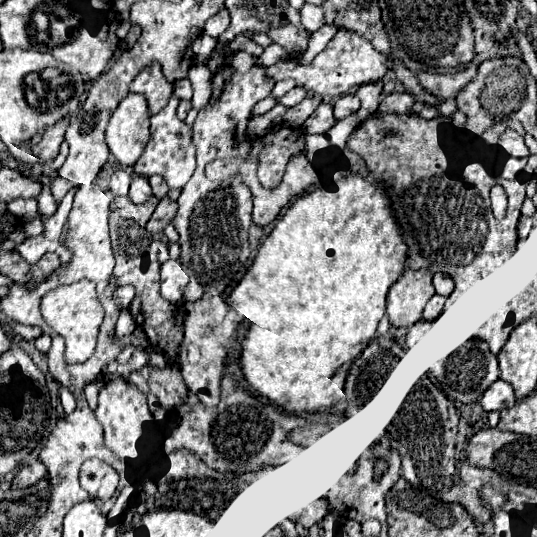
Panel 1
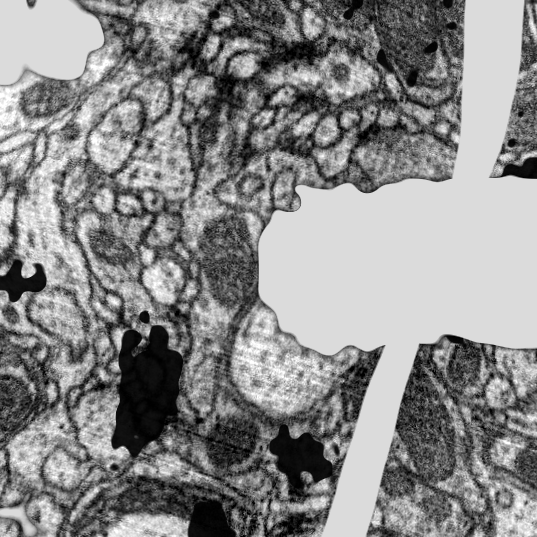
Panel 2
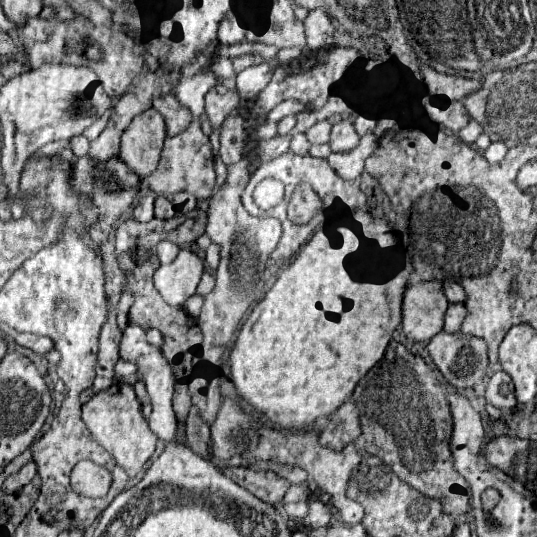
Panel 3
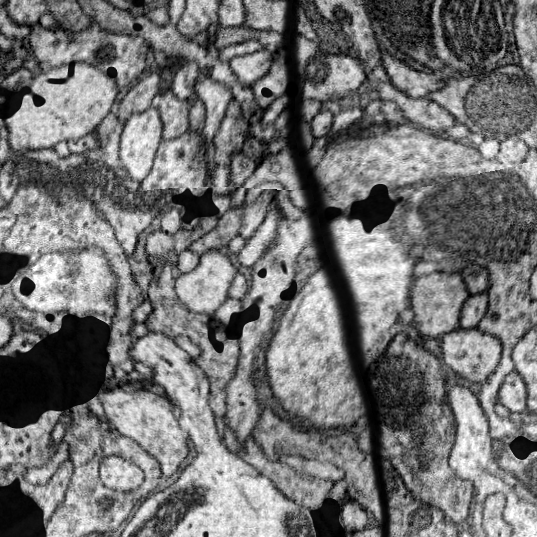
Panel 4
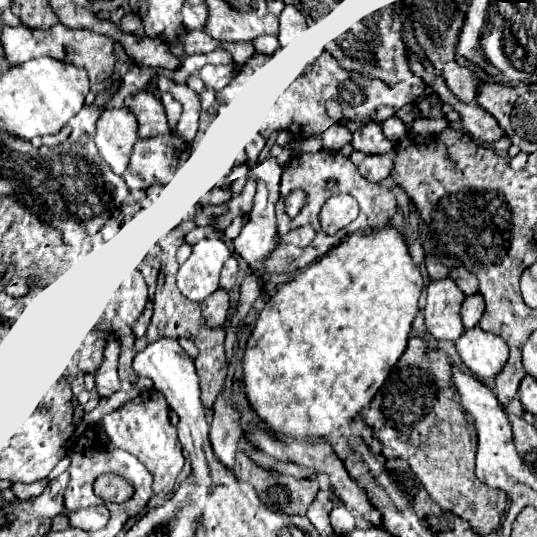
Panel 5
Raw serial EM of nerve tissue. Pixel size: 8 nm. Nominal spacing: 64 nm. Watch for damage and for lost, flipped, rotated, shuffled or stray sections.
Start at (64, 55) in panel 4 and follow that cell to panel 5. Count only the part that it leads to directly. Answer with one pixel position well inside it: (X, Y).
(84, 47)

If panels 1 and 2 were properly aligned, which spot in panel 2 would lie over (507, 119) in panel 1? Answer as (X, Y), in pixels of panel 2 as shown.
(536, 141)

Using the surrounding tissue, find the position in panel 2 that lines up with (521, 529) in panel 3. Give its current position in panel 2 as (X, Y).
(535, 531)

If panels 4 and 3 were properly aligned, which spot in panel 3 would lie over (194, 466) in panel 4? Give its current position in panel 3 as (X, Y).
(156, 468)

